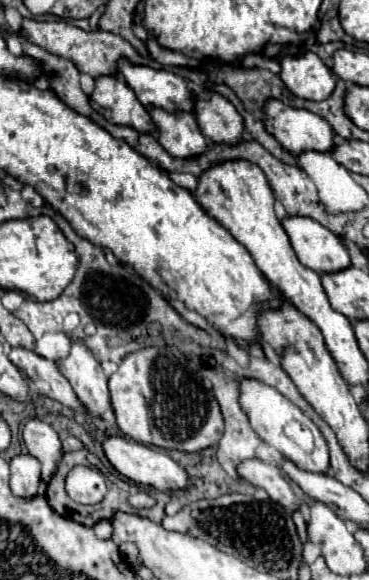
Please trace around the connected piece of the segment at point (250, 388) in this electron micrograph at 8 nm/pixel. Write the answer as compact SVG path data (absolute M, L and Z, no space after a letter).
M243 378L239 382L239 404L241 410L247 414L251 428L257 432L257 436L267 442L269 446L277 448L285 458L293 460L299 468L305 468L309 472L321 472L325 474L329 468L329 452L327 442L321 436L319 428L281 392L267 386L265 382L257 378Z

